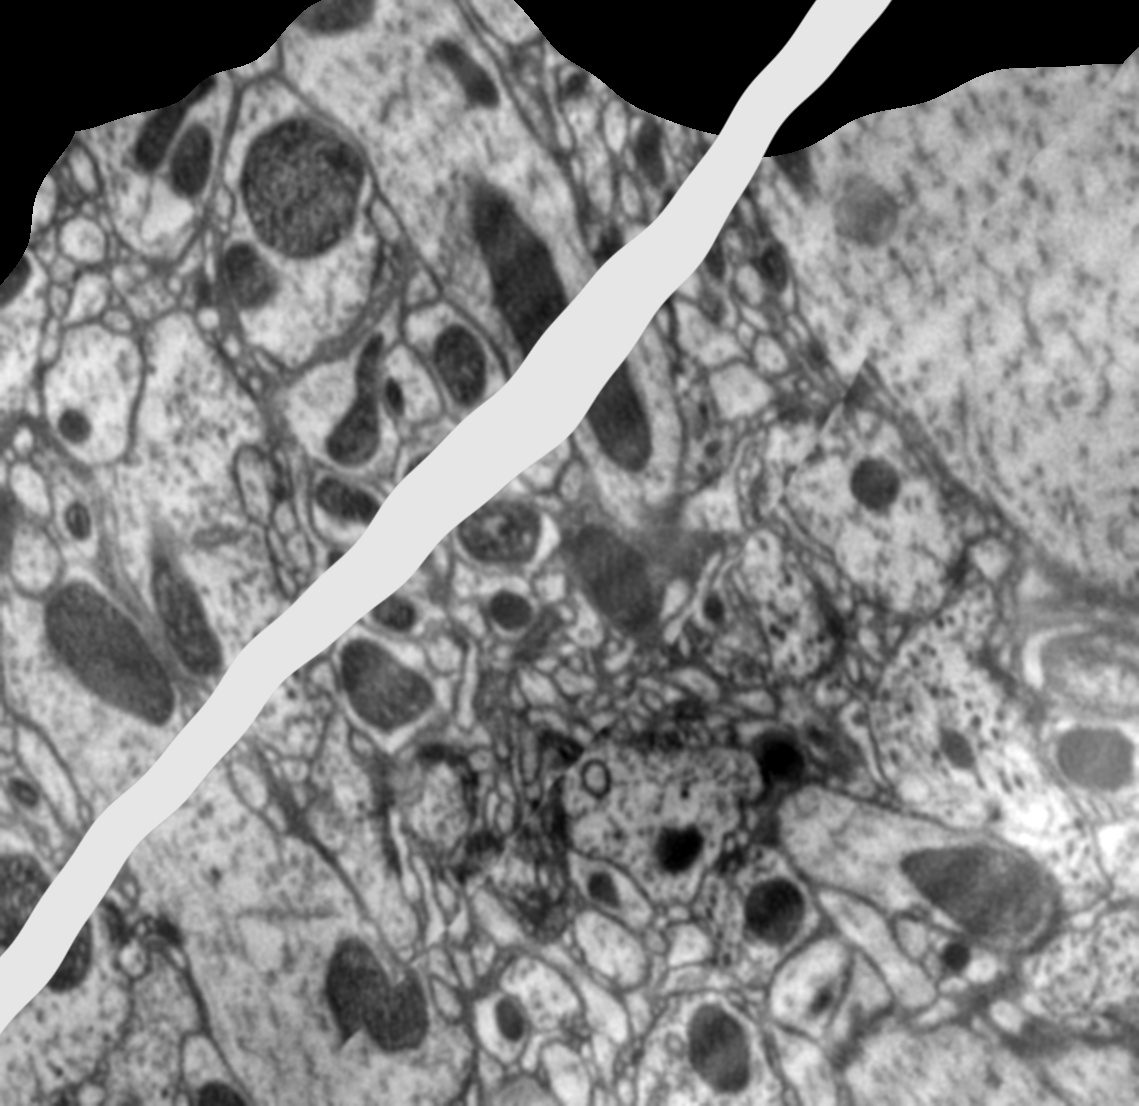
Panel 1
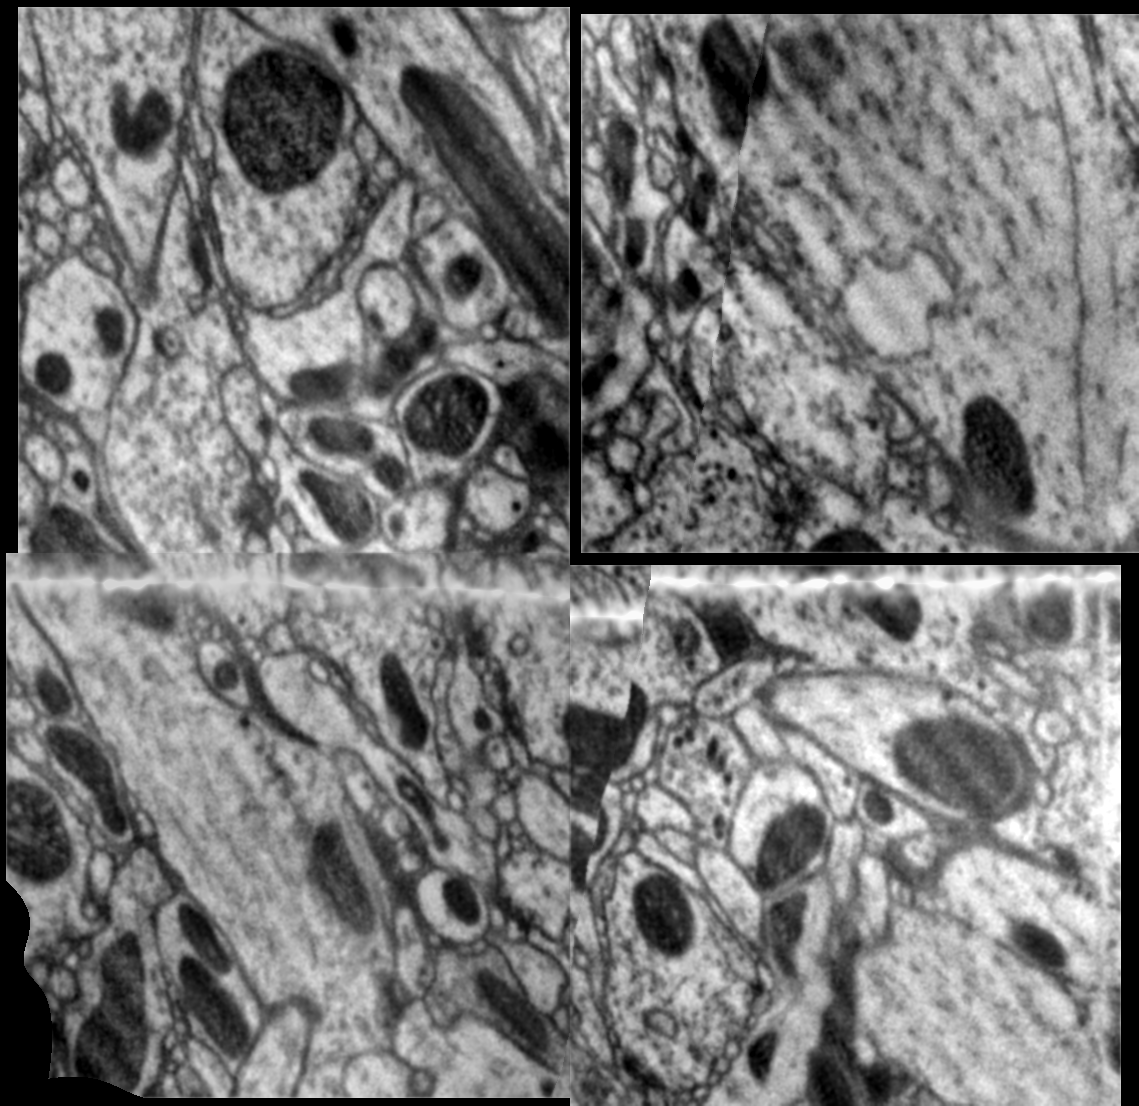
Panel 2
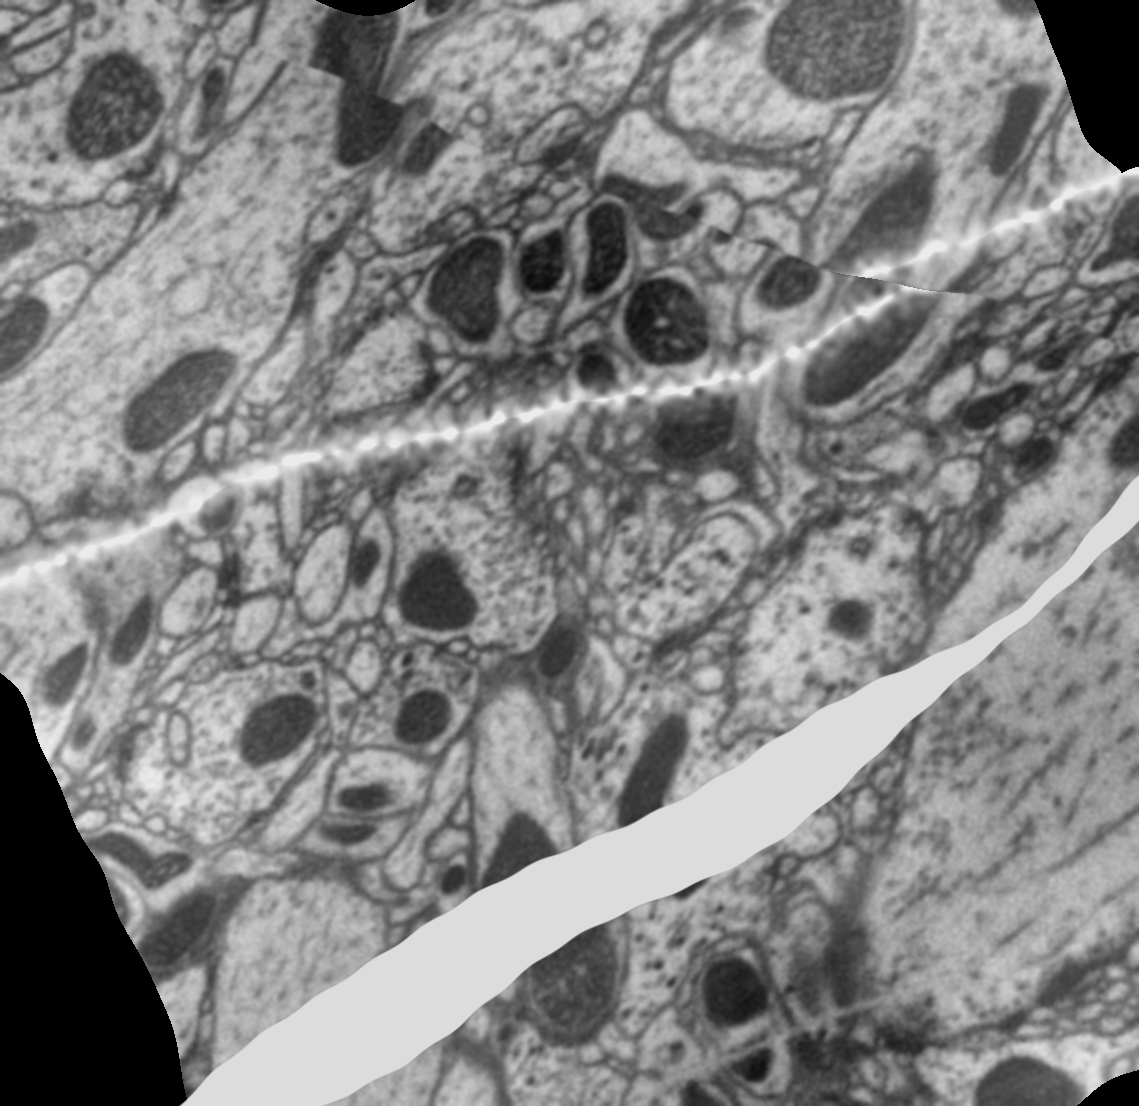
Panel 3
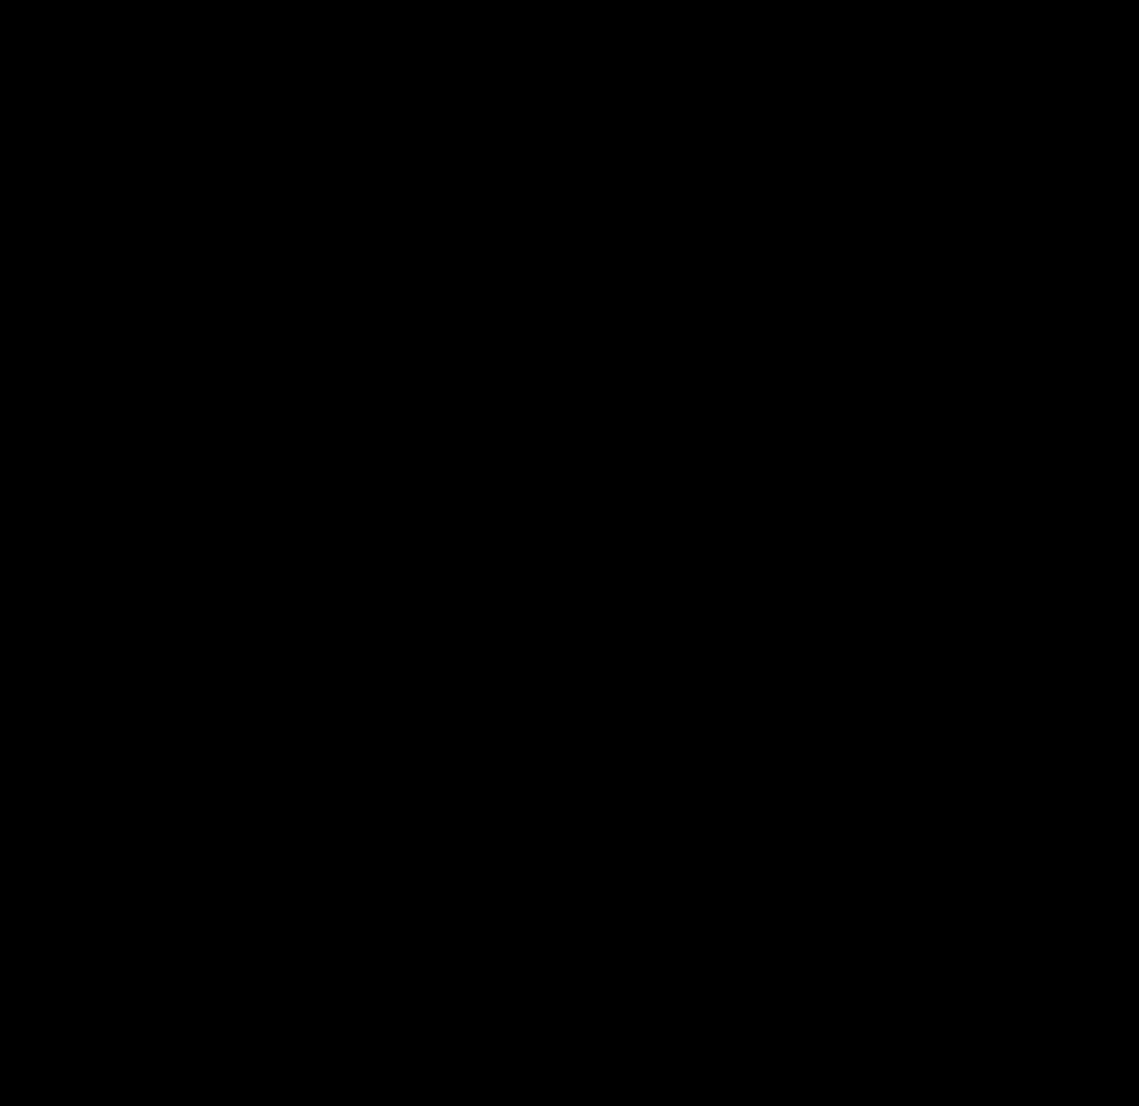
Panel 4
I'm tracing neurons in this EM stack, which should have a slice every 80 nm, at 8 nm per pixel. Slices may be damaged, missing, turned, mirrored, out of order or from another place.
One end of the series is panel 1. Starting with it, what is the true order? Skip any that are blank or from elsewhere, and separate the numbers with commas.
1, 3, 2

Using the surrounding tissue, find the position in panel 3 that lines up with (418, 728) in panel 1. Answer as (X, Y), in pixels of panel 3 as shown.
(444, 332)

